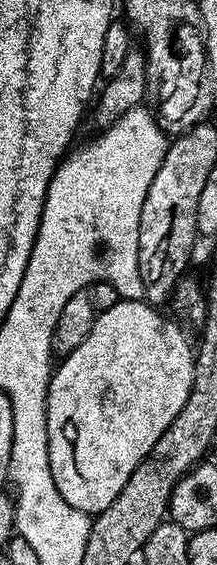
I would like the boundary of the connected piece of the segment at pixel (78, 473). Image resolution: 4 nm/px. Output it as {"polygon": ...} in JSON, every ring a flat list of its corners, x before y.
{"polygon":[[119,299,118,303,107,311,97,312,88,337,84,337,84,341,80,341,80,345,76,345,76,349,72,349,72,353,59,362,62,363,59,367,57,364,53,368,50,376,50,388,46,394,46,420,48,421,48,461,52,469,52,481,56,481,56,489,60,489,60,497,64,497,64,501,68,501,72,509,80,509,85,515,91,517,99,515,104,509,108,509,108,505,112,505,112,501,116,501,120,489,124,489,136,465,140,465,140,461,144,461,152,445,160,441,164,429,168,429,168,425,176,421,176,413,184,409,184,401,188,401,188,393,192,393,195,348,186,340,185,333,176,324,170,319,165,319,158,311,161,310,157,306,141,299]]}

